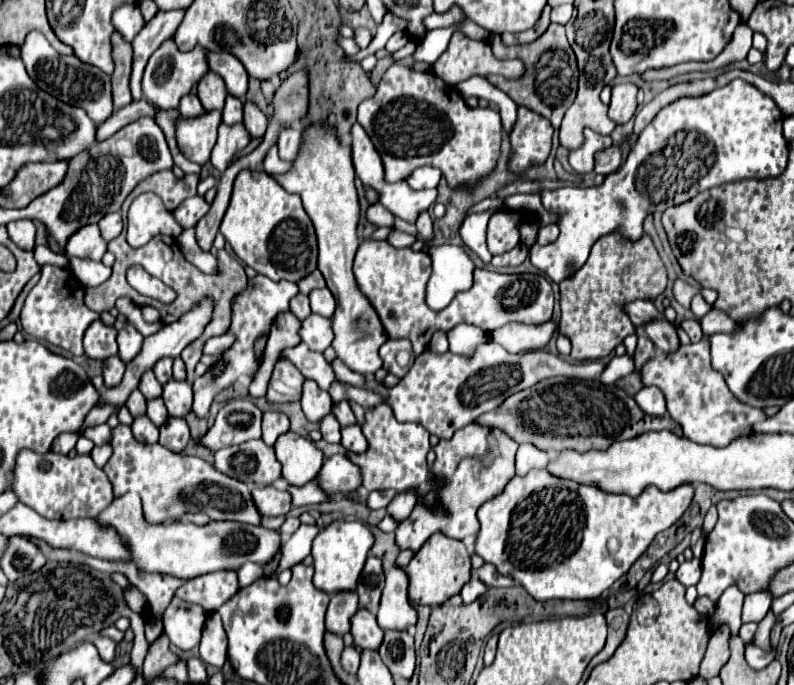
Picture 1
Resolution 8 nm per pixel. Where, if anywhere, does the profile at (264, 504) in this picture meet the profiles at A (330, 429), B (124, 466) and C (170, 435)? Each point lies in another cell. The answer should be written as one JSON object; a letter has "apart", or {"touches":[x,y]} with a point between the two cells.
{"A":"apart","B":{"touches":[254,503]},"C":"apart"}

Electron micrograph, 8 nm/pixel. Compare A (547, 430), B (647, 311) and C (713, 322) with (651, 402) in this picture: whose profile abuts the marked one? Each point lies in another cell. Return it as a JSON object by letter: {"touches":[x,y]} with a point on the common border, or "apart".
{"A":{"touches":[644,411]},"B":"apart","C":"apart"}

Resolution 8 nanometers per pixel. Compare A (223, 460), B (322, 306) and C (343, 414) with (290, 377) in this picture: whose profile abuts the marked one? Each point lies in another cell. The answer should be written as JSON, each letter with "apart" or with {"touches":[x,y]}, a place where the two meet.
{"A":"apart","B":"apart","C":"apart"}

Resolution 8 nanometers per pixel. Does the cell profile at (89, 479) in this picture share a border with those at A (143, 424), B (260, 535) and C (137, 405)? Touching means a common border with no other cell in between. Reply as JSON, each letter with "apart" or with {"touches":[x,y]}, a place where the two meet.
{"A":"apart","B":{"touches":[105,508]},"C":"apart"}

